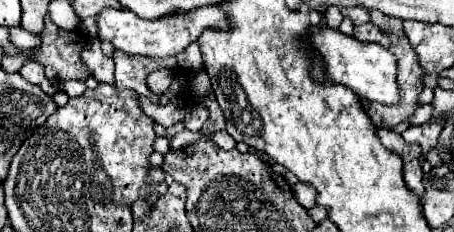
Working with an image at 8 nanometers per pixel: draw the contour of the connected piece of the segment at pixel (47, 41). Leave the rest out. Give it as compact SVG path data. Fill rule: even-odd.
M47 16L41 40L43 46L39 46L35 60L45 66L49 80L59 84L65 80L85 80L89 76L89 68L83 66L79 58L85 46L85 32L61 30Z

